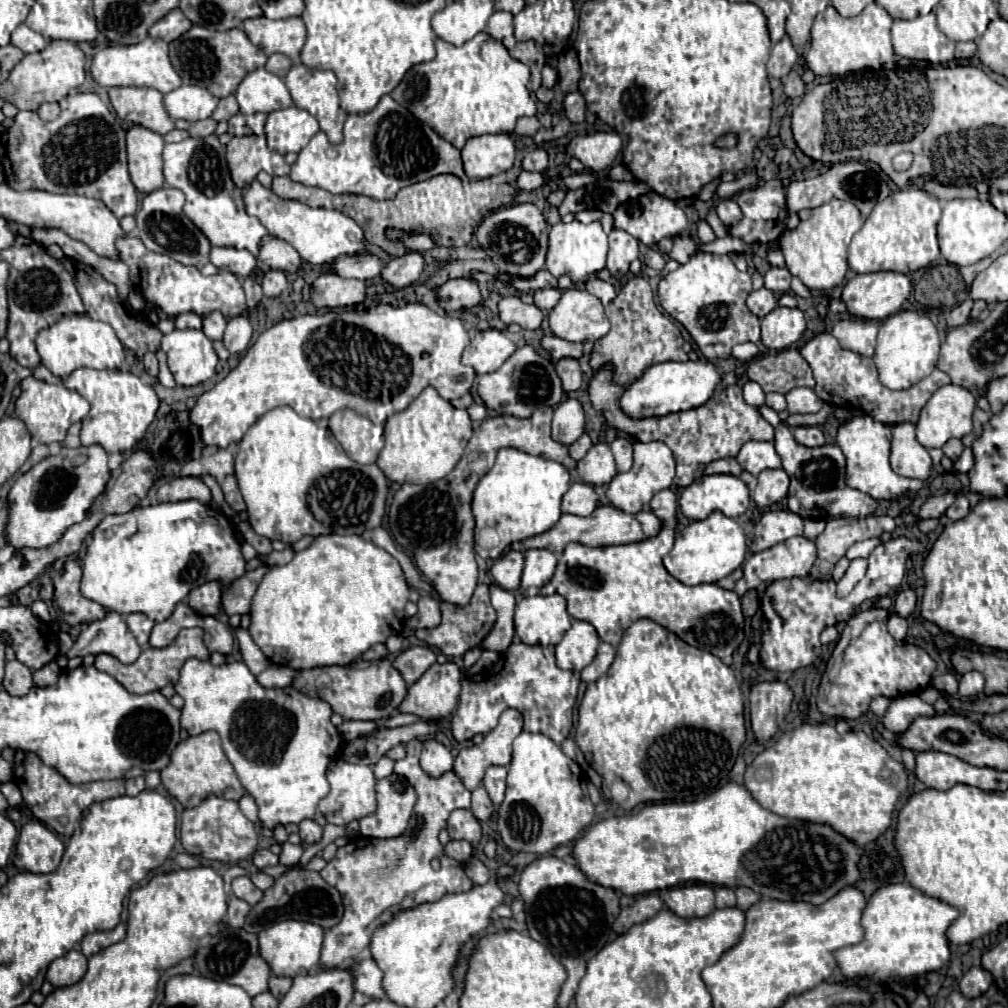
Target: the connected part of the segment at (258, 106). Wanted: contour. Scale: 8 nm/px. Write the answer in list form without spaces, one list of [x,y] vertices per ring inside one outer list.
[[[264,68],[250,72],[236,90],[236,100],[242,114],[274,112],[292,106],[290,92],[282,78],[270,74]]]

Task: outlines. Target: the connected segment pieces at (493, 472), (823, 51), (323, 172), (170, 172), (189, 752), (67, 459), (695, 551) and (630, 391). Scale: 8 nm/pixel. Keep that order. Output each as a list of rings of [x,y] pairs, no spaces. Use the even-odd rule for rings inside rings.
[[[502,448],[494,466],[480,478],[472,494],[472,514],[476,518],[476,554],[484,560],[496,560],[510,544],[550,530],[562,514],[560,500],[568,486],[568,470],[562,464],[544,460],[540,456],[530,456],[516,448]]]
[[[868,4],[858,16],[844,18],[836,12],[834,6],[828,6],[814,18],[812,26],[812,44],[806,54],[806,64],[816,76],[844,76],[846,72],[856,72],[862,68],[880,68],[894,60],[892,40],[890,40],[892,18],[878,6]]]
[[[388,94],[380,98],[374,110],[346,118],[342,144],[330,144],[324,132],[314,134],[290,170],[294,182],[316,186],[332,194],[348,192],[376,200],[394,198],[400,188],[438,174],[454,174],[468,180],[462,168],[460,150],[442,140],[430,126],[420,122]]]
[[[212,134],[206,138],[186,138],[176,144],[166,144],[164,152],[164,178],[170,188],[178,188],[186,196],[184,212],[186,216],[204,232],[212,246],[232,246],[232,248],[248,248],[254,256],[258,256],[258,240],[268,232],[256,216],[250,216],[244,208],[242,190],[234,186],[224,148],[218,142],[218,136]]]
[[[202,732],[198,736],[188,736],[182,740],[170,754],[168,766],[160,770],[160,776],[166,792],[174,796],[184,808],[200,804],[208,794],[216,794],[226,800],[240,800],[244,794],[244,788],[240,786],[240,780],[228,762],[220,736],[216,732]]]
[[[100,444],[80,446],[80,448],[62,448],[56,456],[48,456],[22,474],[10,488],[8,494],[8,524],[4,530],[6,544],[14,548],[14,554],[20,554],[24,548],[48,548],[76,522],[82,522],[94,504],[94,500],[104,492],[110,480],[108,454]]]
[[[712,512],[706,520],[688,524],[674,542],[674,548],[666,554],[666,570],[682,584],[694,586],[704,582],[718,582],[732,570],[740,568],[746,558],[746,536],[736,520],[724,516],[722,512]]]
[[[662,362],[646,368],[620,396],[620,408],[630,418],[666,416],[706,404],[720,384],[720,372],[712,362]]]

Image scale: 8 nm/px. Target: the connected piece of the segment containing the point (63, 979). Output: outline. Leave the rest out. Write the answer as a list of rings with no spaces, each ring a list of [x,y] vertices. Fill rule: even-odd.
[[[70,950],[66,956],[54,960],[46,972],[46,980],[54,986],[54,988],[62,988],[62,986],[70,986],[76,984],[84,972],[86,972],[86,956],[82,956],[80,950]]]

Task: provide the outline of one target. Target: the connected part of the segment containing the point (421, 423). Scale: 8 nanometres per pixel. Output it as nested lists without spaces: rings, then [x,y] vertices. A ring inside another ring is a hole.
[[[428,386],[406,410],[386,420],[384,436],[386,446],[376,464],[382,468],[386,478],[398,484],[430,484],[448,476],[458,464],[472,436],[472,420],[466,410],[454,408],[448,400],[440,398],[432,386]]]

